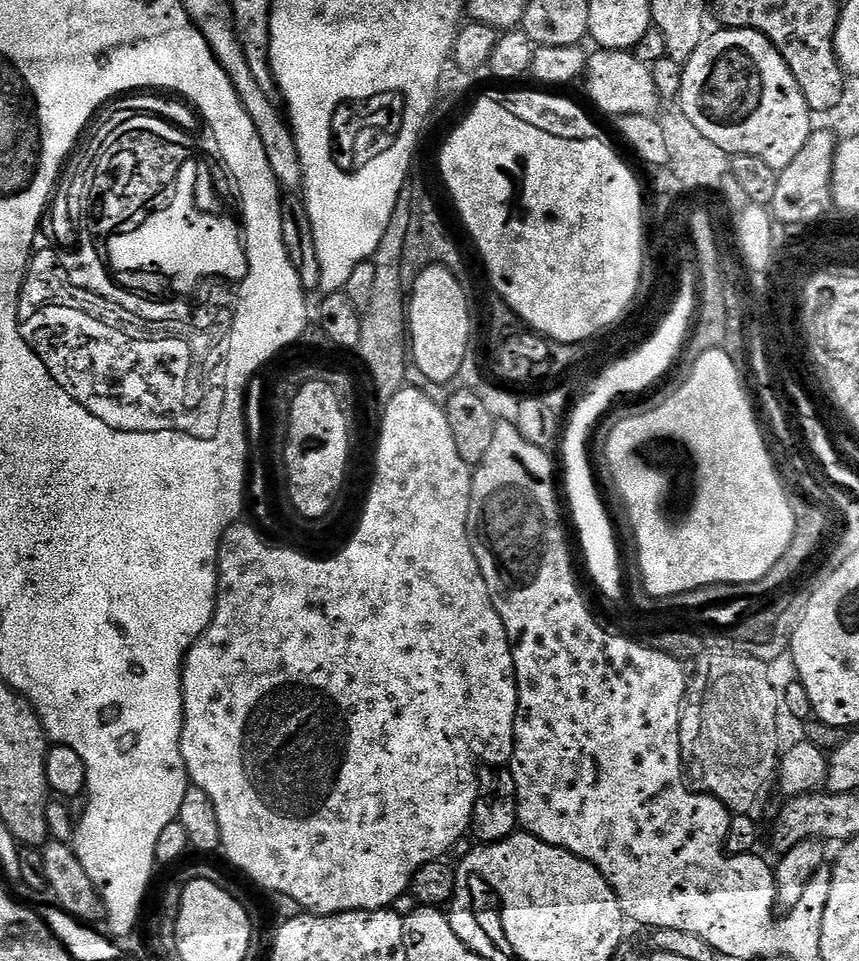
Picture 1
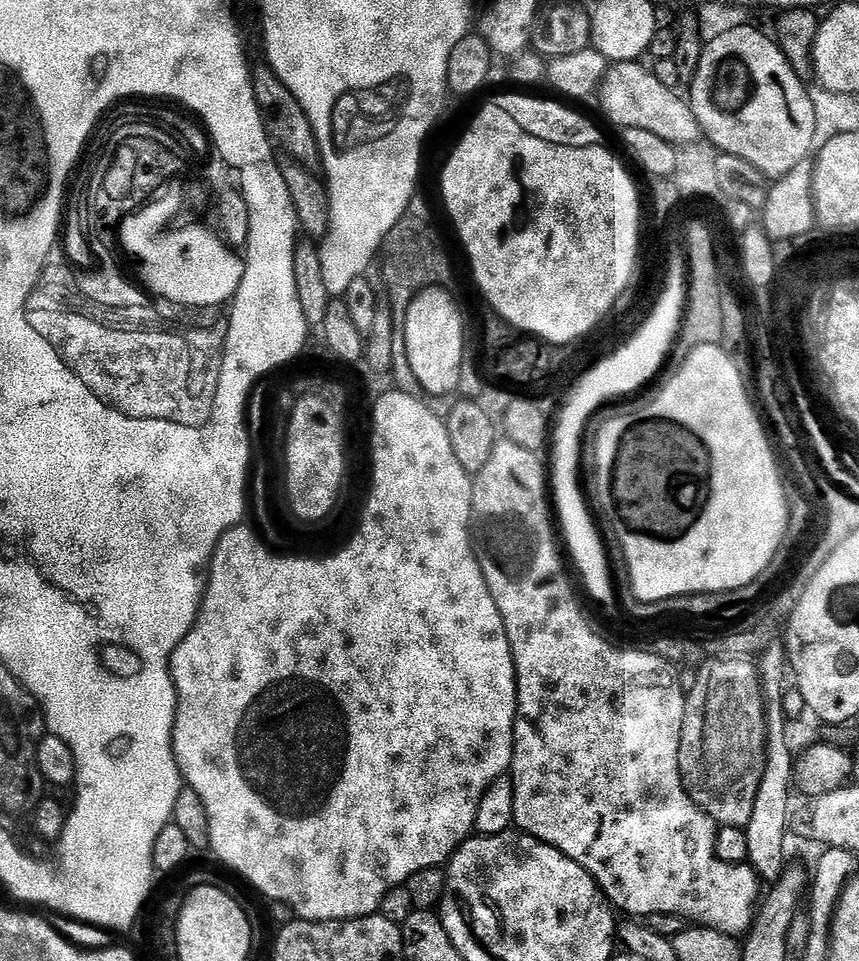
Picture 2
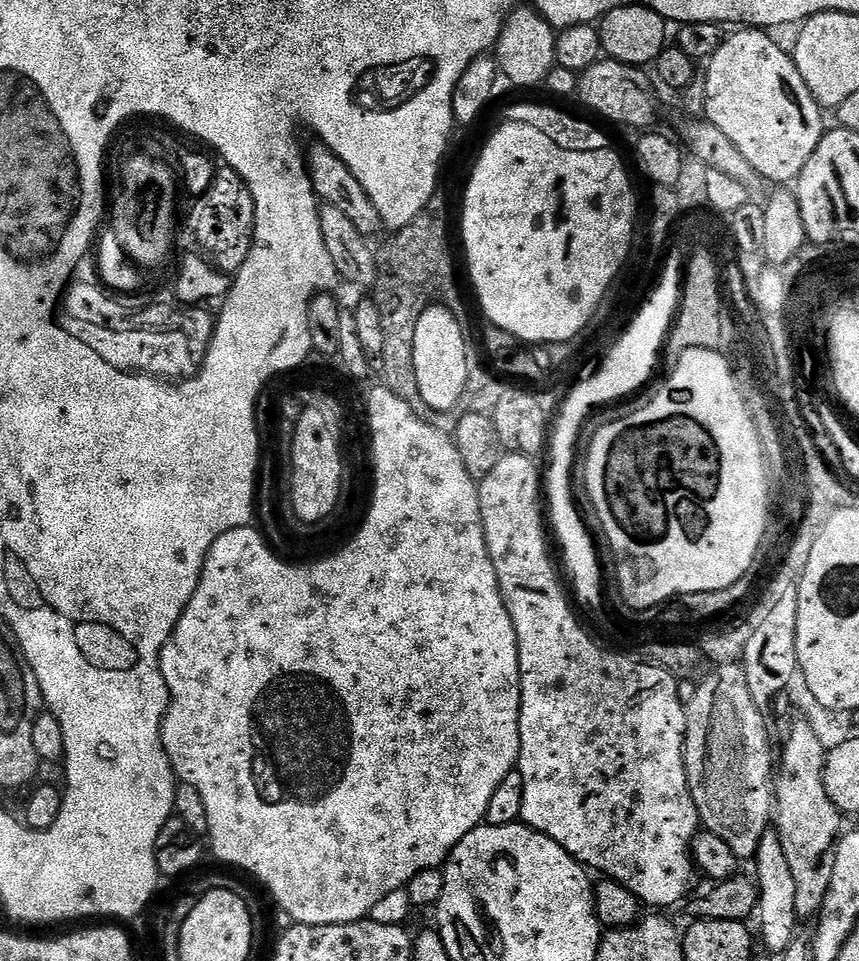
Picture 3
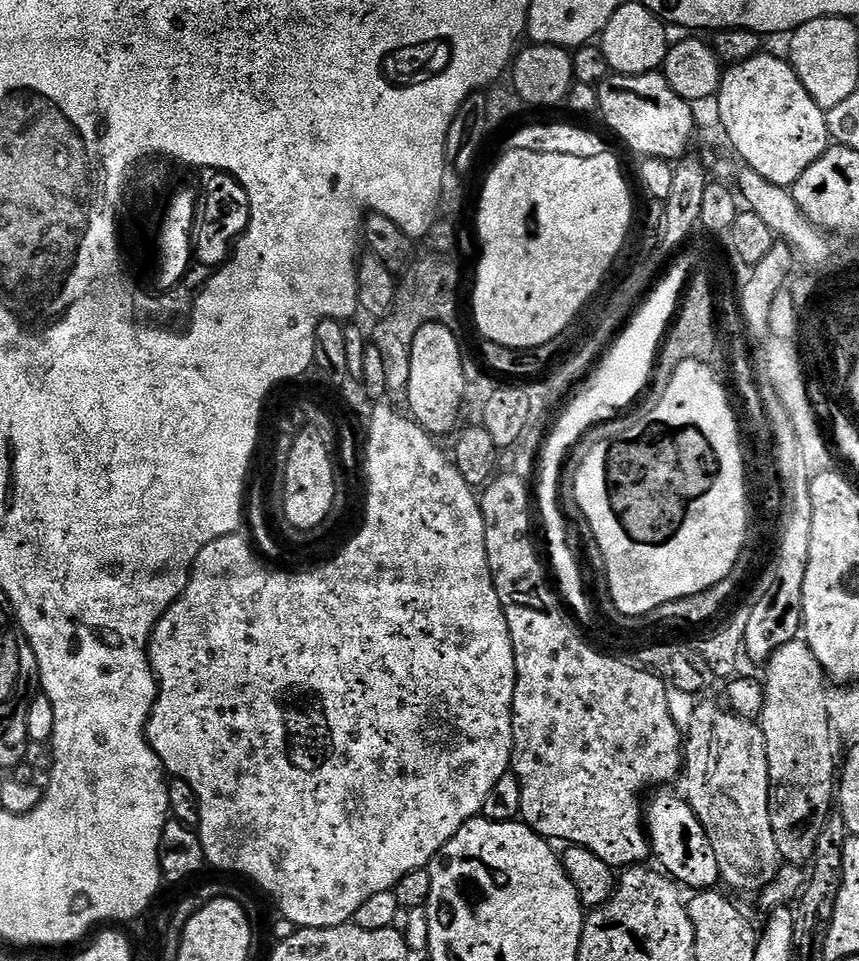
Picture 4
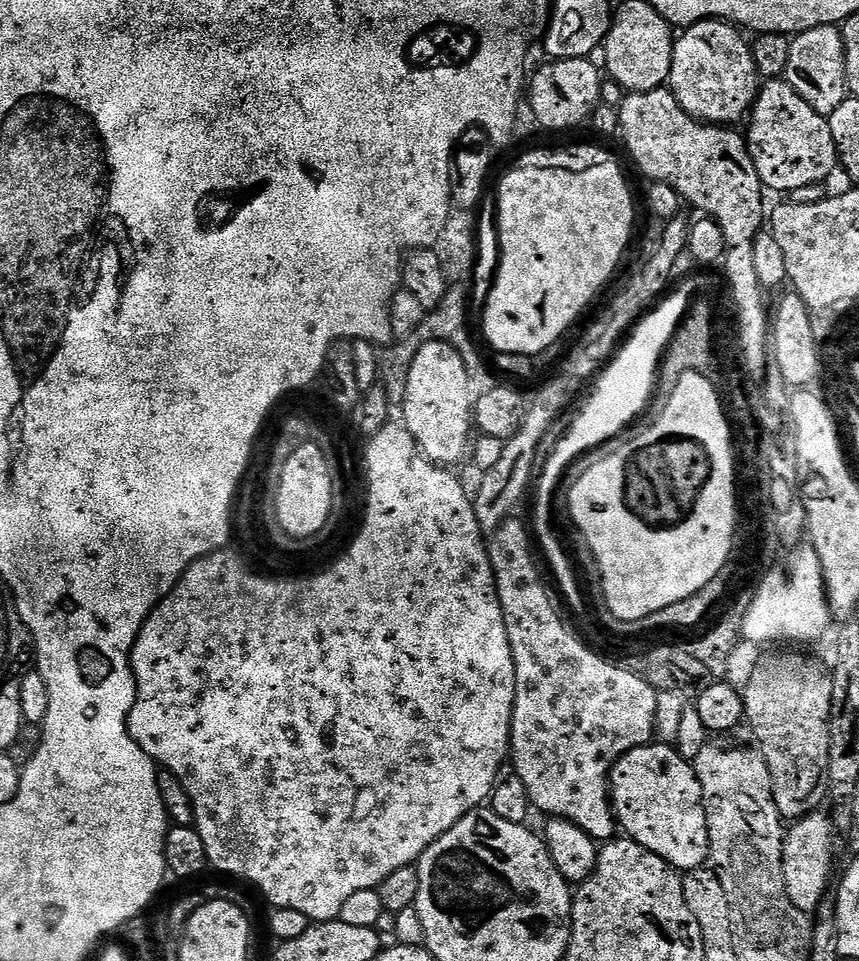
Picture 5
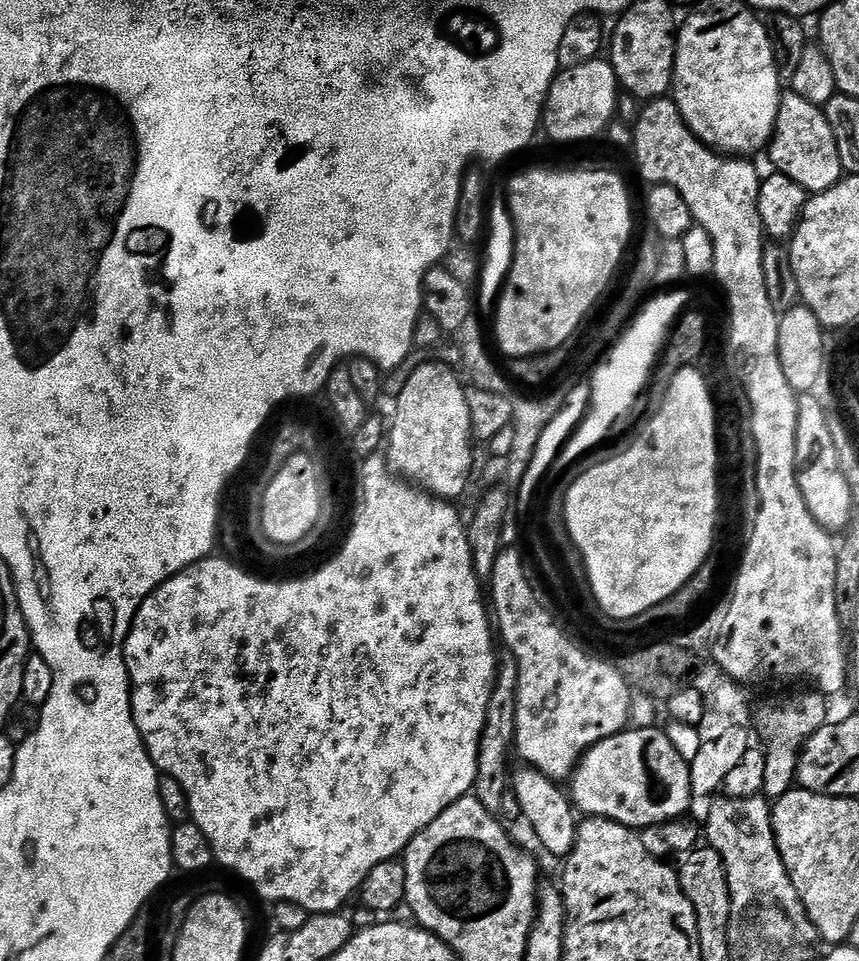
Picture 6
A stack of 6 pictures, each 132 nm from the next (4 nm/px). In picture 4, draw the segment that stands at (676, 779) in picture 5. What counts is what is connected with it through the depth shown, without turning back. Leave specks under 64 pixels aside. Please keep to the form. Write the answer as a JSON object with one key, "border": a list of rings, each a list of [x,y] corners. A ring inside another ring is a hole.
{"border":[[[657,791],[653,795],[657,796],[646,804],[646,835],[654,860],[656,856],[655,863],[677,885],[685,889],[686,887],[692,888],[691,890],[715,889],[721,883],[718,858],[714,854],[714,846],[710,846],[710,838],[702,822],[687,806],[672,808],[668,812],[668,796],[664,792],[667,791]]]}

